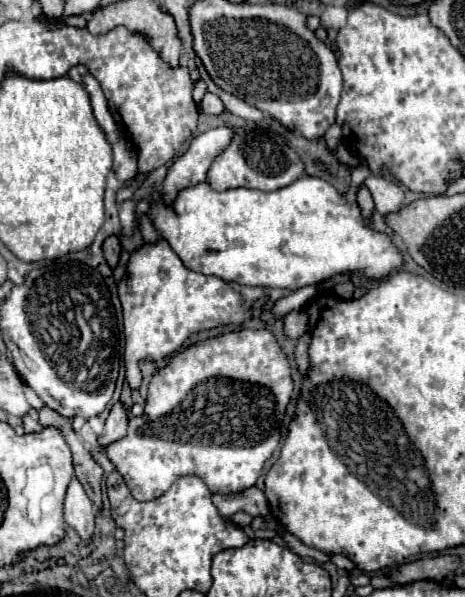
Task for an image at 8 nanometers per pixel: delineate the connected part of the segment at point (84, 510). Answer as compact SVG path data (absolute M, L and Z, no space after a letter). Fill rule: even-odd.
M72 479L70 487L68 487L68 493L66 493L64 519L82 539L86 539L86 541L92 539L92 535L94 535L92 501L88 499L84 487L76 479Z

